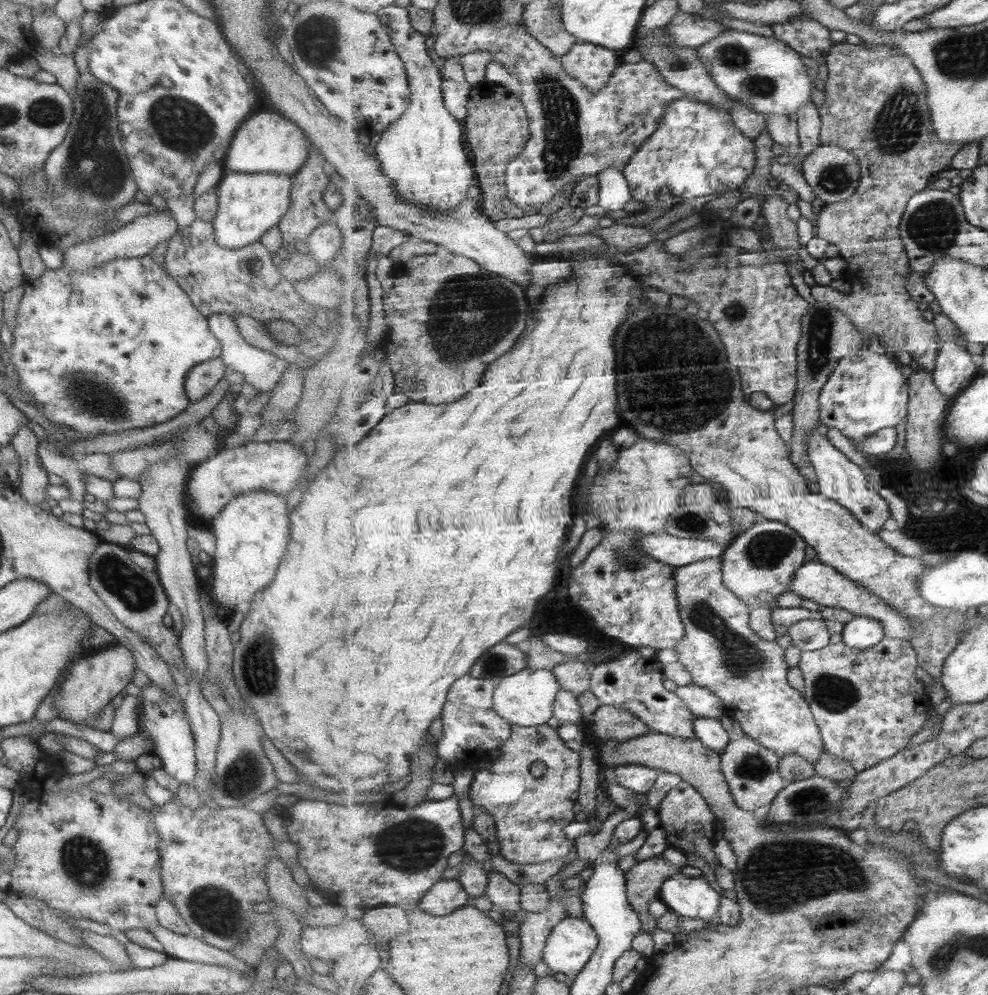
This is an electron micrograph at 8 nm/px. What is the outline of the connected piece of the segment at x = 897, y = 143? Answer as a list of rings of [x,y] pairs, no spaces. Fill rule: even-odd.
[[[847,41],[841,43],[836,43],[831,49],[831,52],[825,58],[827,69],[828,69],[828,79],[826,81],[826,93],[825,101],[821,107],[822,115],[822,135],[821,138],[824,144],[827,145],[837,145],[846,148],[849,152],[856,154],[856,157],[860,160],[861,165],[861,184],[857,189],[857,192],[853,195],[851,199],[824,205],[820,212],[818,213],[817,227],[814,228],[814,236],[821,238],[829,242],[833,246],[837,246],[840,249],[841,257],[847,263],[847,271],[849,276],[855,276],[855,282],[851,284],[851,294],[845,295],[830,286],[813,285],[810,287],[810,294],[815,301],[818,302],[828,302],[838,309],[845,311],[845,314],[855,323],[855,326],[860,330],[861,334],[865,336],[867,341],[871,333],[878,336],[881,345],[885,349],[899,349],[899,351],[907,351],[913,357],[918,366],[921,369],[925,369],[930,373],[933,373],[936,369],[936,360],[941,351],[941,344],[938,341],[938,330],[937,327],[929,322],[924,316],[923,311],[919,310],[917,306],[918,302],[912,299],[912,295],[908,293],[907,278],[911,276],[911,269],[909,269],[909,257],[908,251],[905,248],[904,240],[900,234],[901,221],[903,221],[904,214],[906,212],[908,203],[914,194],[920,193],[921,190],[929,188],[929,184],[935,179],[937,172],[942,170],[949,170],[951,167],[951,162],[953,158],[965,148],[966,144],[963,143],[946,143],[943,142],[936,133],[936,128],[934,126],[933,113],[930,109],[929,97],[928,97],[928,86],[921,74],[921,71],[915,66],[913,59],[908,57],[905,53],[900,55],[895,51],[890,49],[889,45],[854,45],[849,44]]]

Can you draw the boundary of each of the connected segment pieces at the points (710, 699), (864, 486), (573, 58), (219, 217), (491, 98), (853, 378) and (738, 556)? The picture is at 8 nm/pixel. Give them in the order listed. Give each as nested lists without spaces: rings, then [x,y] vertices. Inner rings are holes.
[[[693,683],[690,686],[679,688],[679,691],[675,694],[685,701],[687,708],[693,712],[695,719],[715,718],[715,720],[719,720],[727,714],[723,700],[703,686],[697,686]]]
[[[813,431],[808,436],[808,449],[810,459],[818,473],[819,493],[825,498],[836,500],[841,506],[848,507],[869,530],[874,533],[879,532],[891,517],[891,512],[887,502],[871,486],[867,473],[859,468],[844,451],[839,450],[827,434],[821,435]]]
[[[578,42],[559,59],[564,71],[592,92],[603,90],[622,63],[621,53],[595,43]]]
[[[238,173],[220,177],[217,190],[217,213],[211,221],[217,246],[239,248],[257,242],[263,233],[281,221],[290,204],[291,175],[281,173]]]
[[[484,80],[474,85],[468,115],[463,123],[467,132],[465,140],[477,174],[477,185],[481,190],[481,210],[493,222],[525,216],[509,199],[506,180],[509,163],[526,149],[530,139],[526,106],[513,92]]]
[[[865,349],[859,354],[841,358],[826,380],[819,397],[821,422],[835,427],[854,444],[884,428],[897,426],[908,414],[909,378],[903,376],[900,362],[892,354],[878,354]]]
[[[758,521],[724,550],[721,557],[725,586],[746,602],[750,610],[774,605],[781,594],[792,590],[794,576],[806,564],[807,545],[800,533],[784,522]]]

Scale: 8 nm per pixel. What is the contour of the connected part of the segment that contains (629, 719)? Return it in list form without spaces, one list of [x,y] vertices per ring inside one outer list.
[[[602,705],[597,710],[594,721],[589,725],[599,742],[608,739],[609,741],[617,741],[619,744],[623,744],[623,742],[632,740],[632,738],[652,732],[631,711],[608,705]]]

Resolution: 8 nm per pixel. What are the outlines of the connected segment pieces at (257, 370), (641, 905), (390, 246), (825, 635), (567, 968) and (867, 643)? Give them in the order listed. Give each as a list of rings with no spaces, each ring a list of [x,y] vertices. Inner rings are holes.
[[[213,313],[206,316],[207,326],[210,334],[217,338],[221,352],[218,357],[226,366],[227,370],[240,372],[244,376],[244,382],[251,385],[258,392],[271,391],[275,383],[280,379],[285,367],[290,366],[289,362],[282,358],[277,358],[274,354],[266,350],[257,349],[247,344],[247,342],[237,332],[237,327],[232,316],[228,314]]]
[[[661,853],[634,864],[625,872],[629,902],[640,915],[642,922],[640,934],[651,934],[656,929],[657,921],[650,913],[650,904],[659,898],[664,882],[669,877],[681,873],[682,868],[683,866],[673,866]]]
[[[375,225],[373,230],[373,248],[368,252],[368,269],[373,269],[375,273],[378,267],[383,265],[387,258],[397,246],[405,244],[412,240],[411,236],[407,236],[405,232],[396,230],[395,228]]]
[[[823,618],[800,620],[786,630],[802,651],[816,651],[831,644],[831,633]]]
[[[567,918],[550,934],[542,959],[553,976],[574,978],[585,970],[600,945],[592,923],[583,918]]]
[[[856,616],[845,624],[841,633],[842,641],[857,650],[865,650],[875,646],[884,638],[883,625],[868,616]]]

